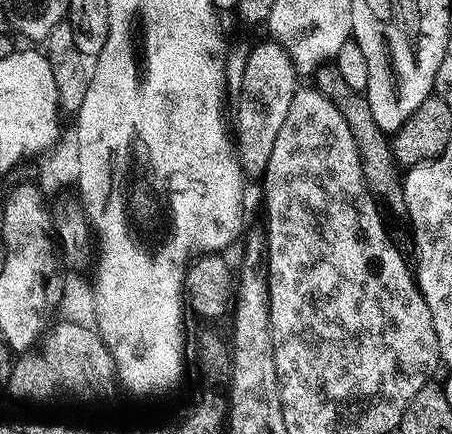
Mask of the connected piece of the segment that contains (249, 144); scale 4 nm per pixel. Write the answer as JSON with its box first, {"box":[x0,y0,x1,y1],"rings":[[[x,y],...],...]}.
{"box":[234,41,298,181],"rings":[[[267,41],[251,48],[243,76],[241,92],[234,99],[234,146],[245,176],[260,181],[270,161],[270,153],[274,153],[274,137],[278,137],[278,129],[282,129],[282,121],[286,121],[286,109],[298,90],[298,74],[282,45]]]}

